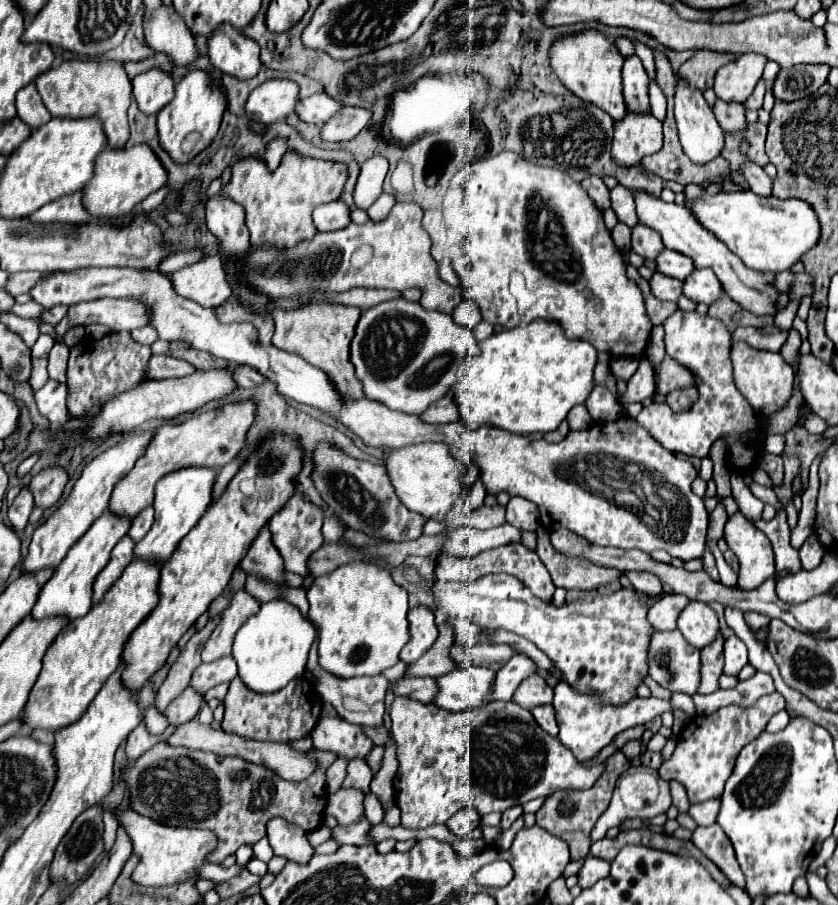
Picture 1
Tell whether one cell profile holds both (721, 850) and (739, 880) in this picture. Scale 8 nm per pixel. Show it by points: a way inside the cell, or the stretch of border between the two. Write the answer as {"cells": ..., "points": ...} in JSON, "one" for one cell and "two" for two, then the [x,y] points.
{"cells":"one","points":[[725,865]]}

